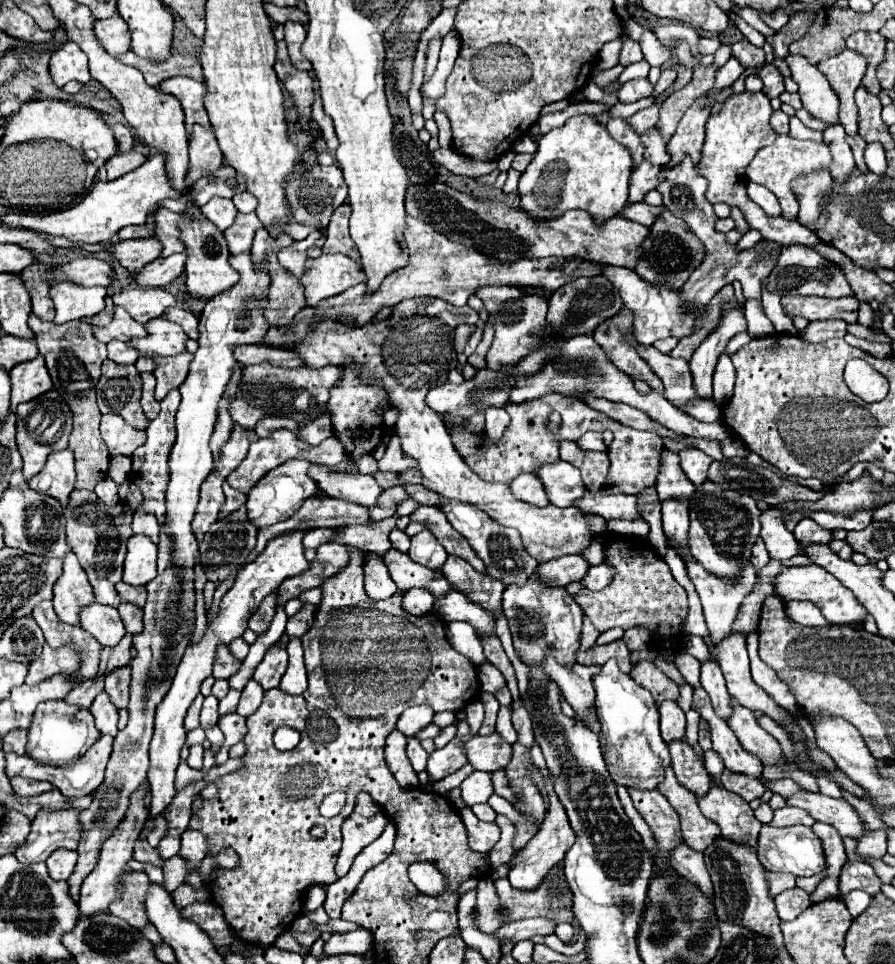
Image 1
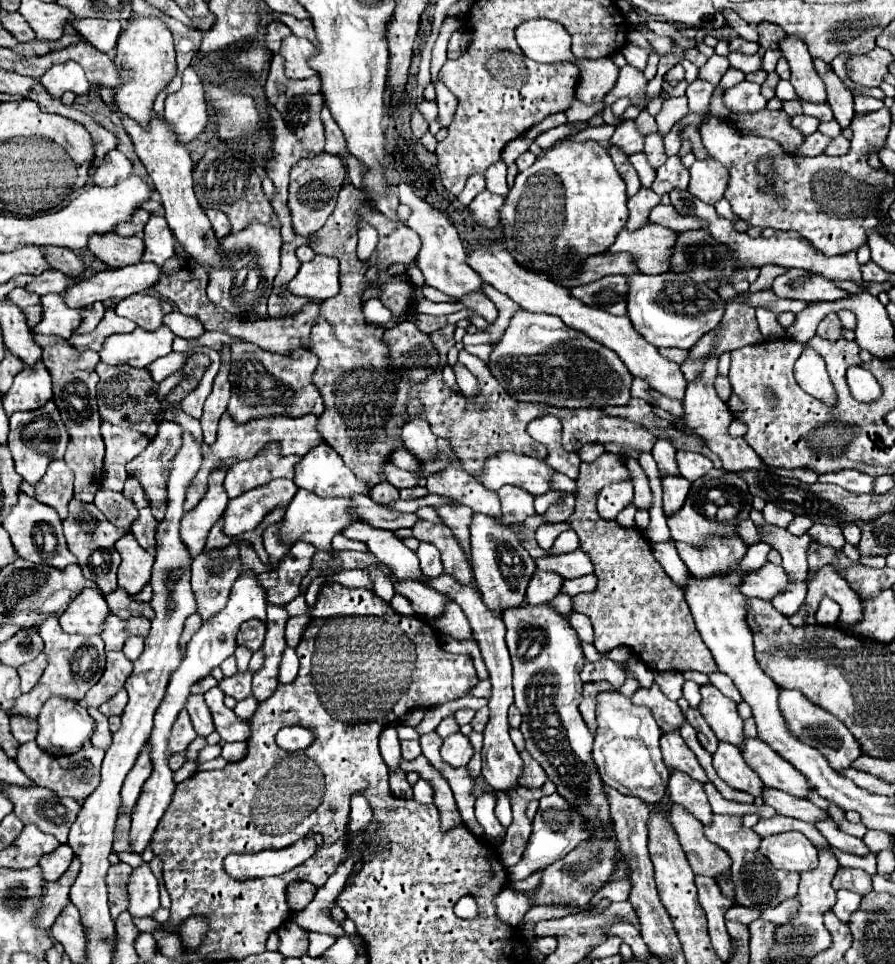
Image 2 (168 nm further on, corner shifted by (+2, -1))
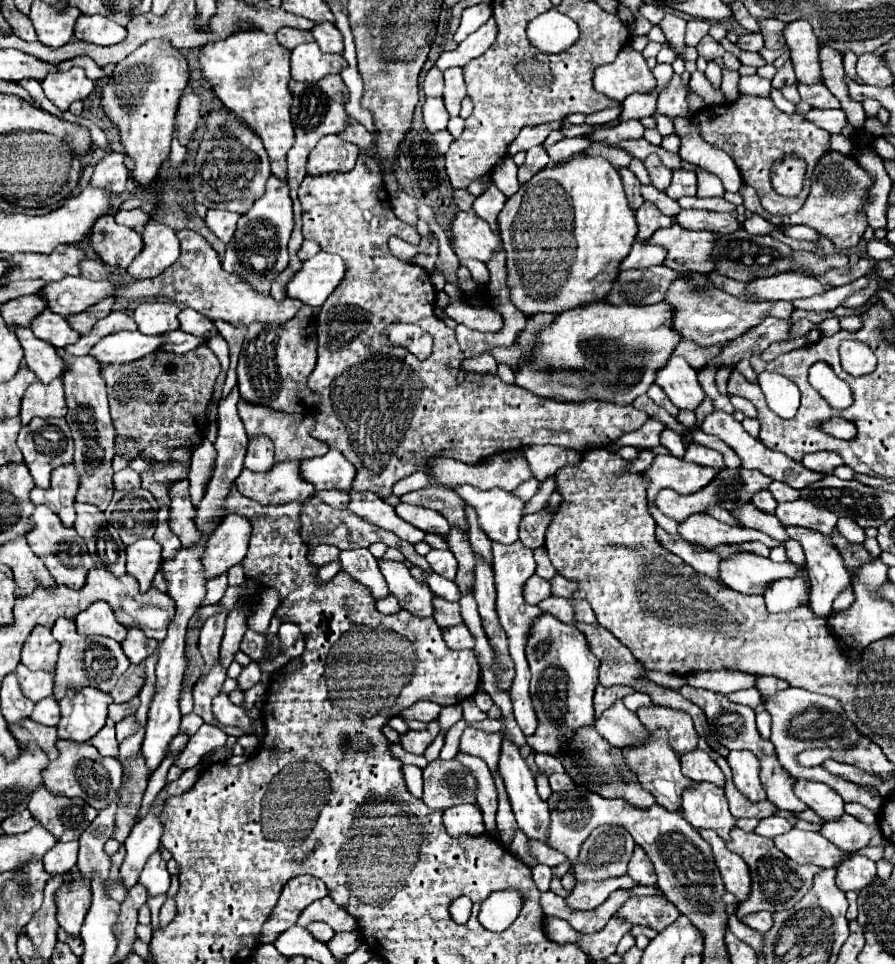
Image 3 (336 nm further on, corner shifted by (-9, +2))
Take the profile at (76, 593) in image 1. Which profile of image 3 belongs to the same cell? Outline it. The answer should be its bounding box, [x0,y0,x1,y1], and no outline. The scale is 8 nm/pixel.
[75,600,127,642]

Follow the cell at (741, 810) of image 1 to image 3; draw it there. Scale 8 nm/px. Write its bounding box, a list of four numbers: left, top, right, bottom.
[727,826,819,920]

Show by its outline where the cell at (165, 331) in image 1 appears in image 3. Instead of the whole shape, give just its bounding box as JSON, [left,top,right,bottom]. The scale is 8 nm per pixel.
[89,330,167,364]

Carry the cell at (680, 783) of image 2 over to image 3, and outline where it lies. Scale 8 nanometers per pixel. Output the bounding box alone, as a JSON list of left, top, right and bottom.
[679,782,735,840]

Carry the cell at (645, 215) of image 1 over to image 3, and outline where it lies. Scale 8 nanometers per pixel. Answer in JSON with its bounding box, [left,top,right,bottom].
[675,210,739,234]

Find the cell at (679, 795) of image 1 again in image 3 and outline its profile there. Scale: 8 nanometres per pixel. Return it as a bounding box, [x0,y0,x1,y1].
[699,828,751,902]

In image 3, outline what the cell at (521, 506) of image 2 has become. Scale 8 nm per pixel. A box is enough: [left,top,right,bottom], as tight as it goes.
[455,484,525,544]

